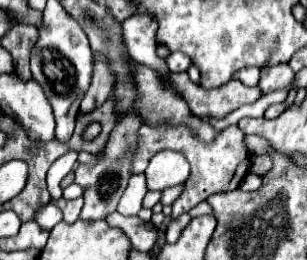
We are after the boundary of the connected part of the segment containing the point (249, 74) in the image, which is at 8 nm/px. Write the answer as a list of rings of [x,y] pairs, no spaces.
[[[242,68],[240,72],[232,74],[234,80],[240,80],[240,82],[244,82],[248,86],[256,86],[258,84],[258,76],[260,76],[258,68]]]

